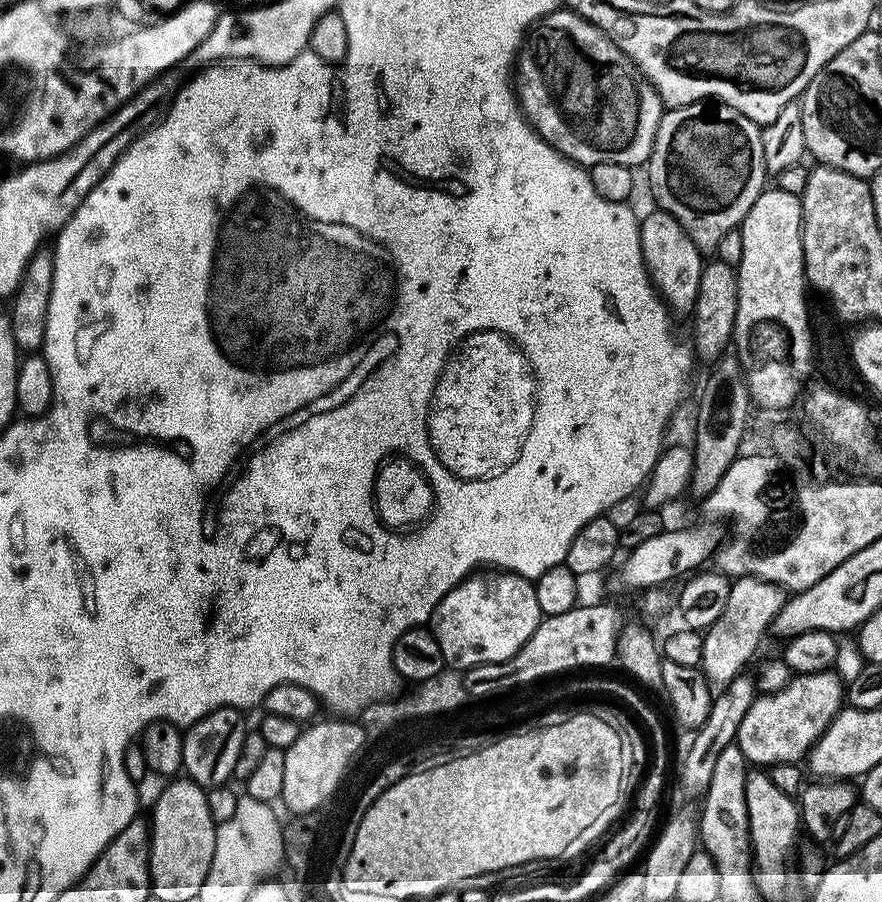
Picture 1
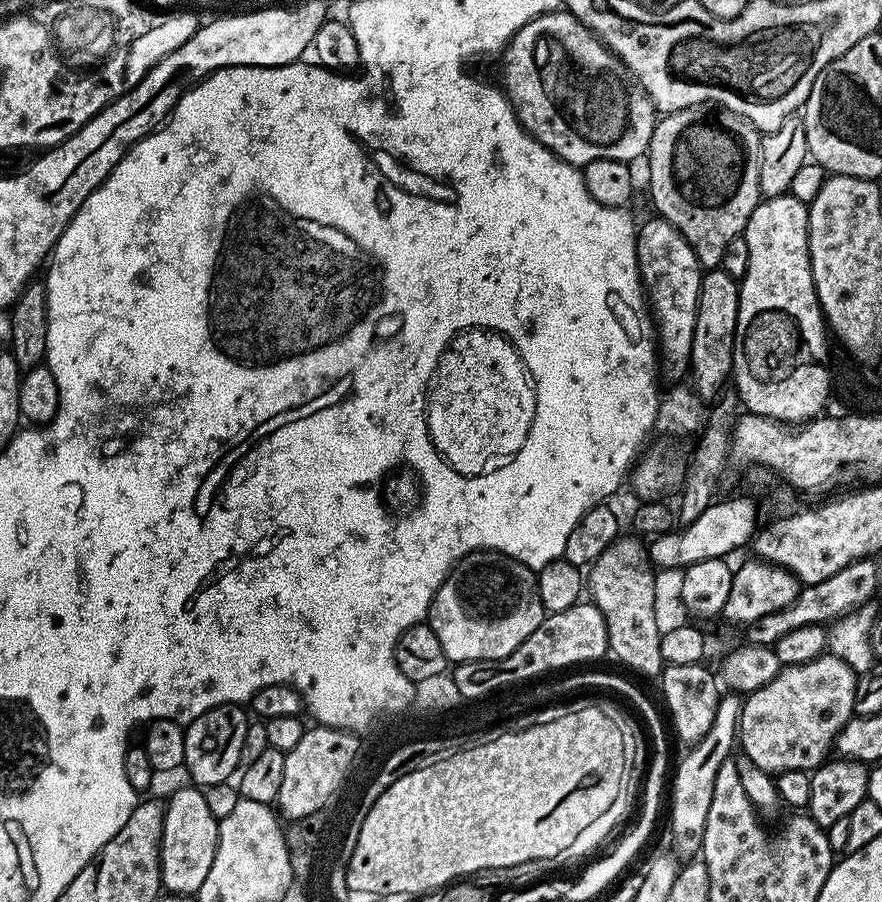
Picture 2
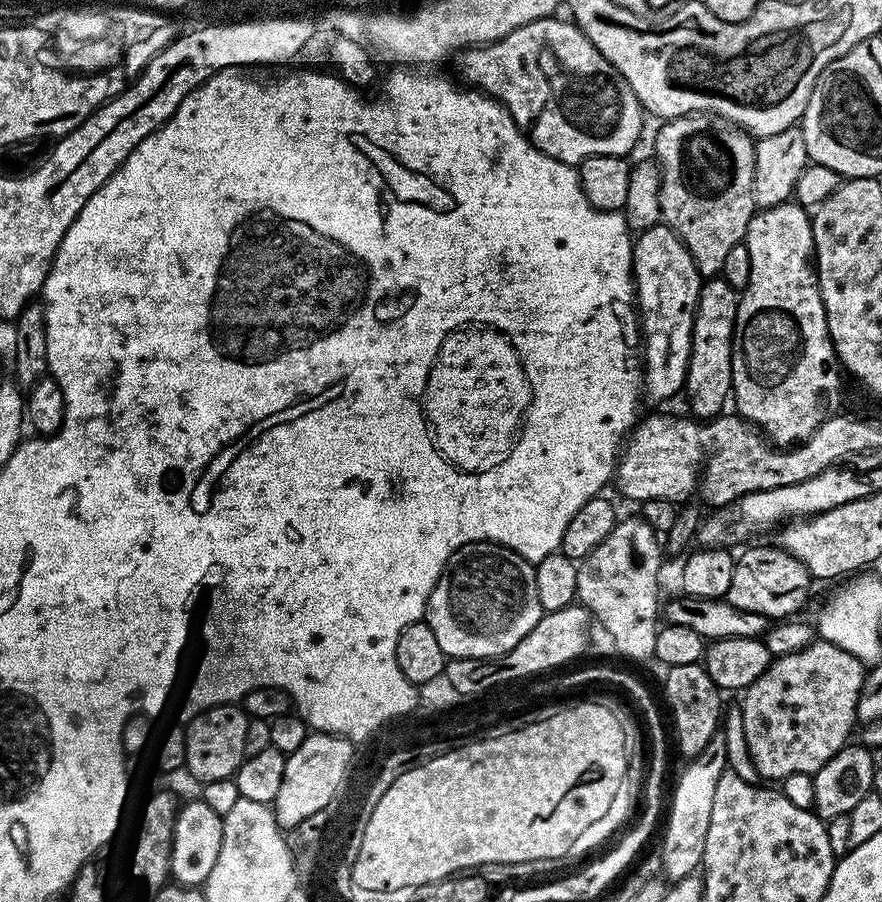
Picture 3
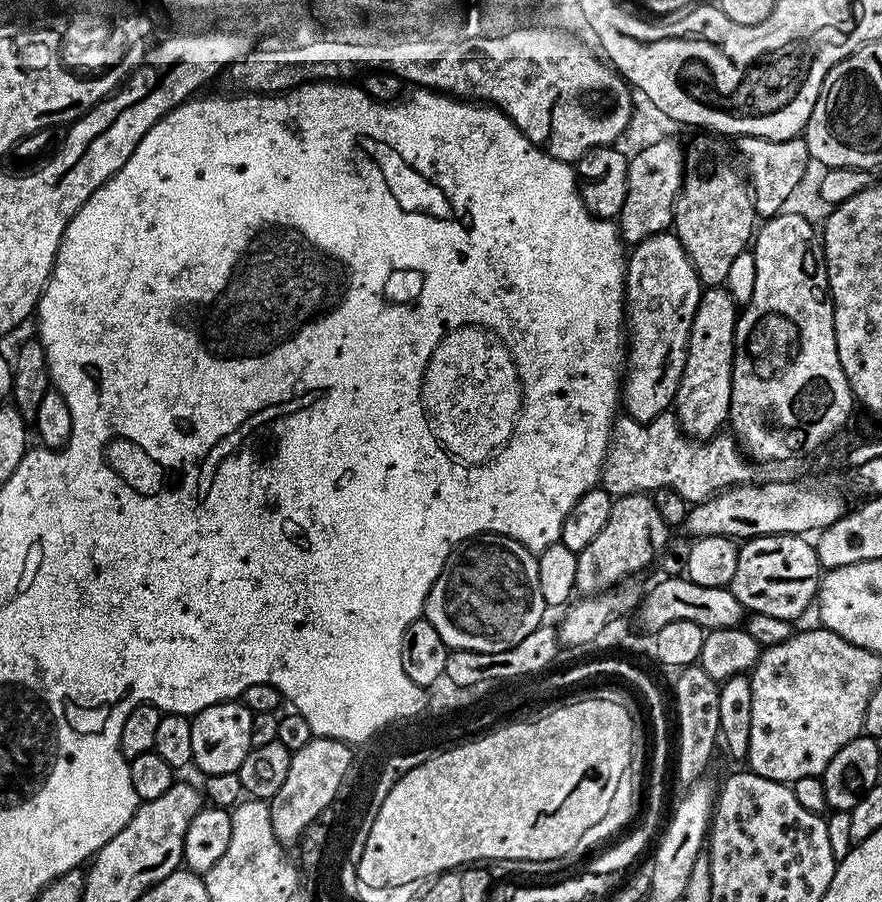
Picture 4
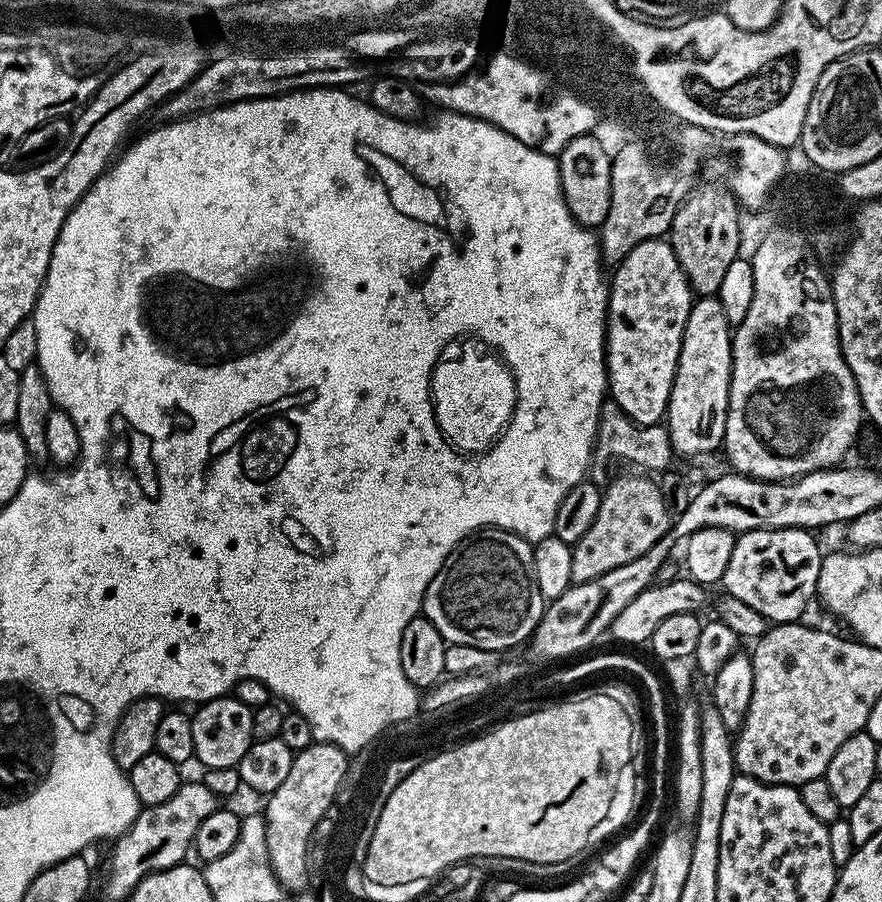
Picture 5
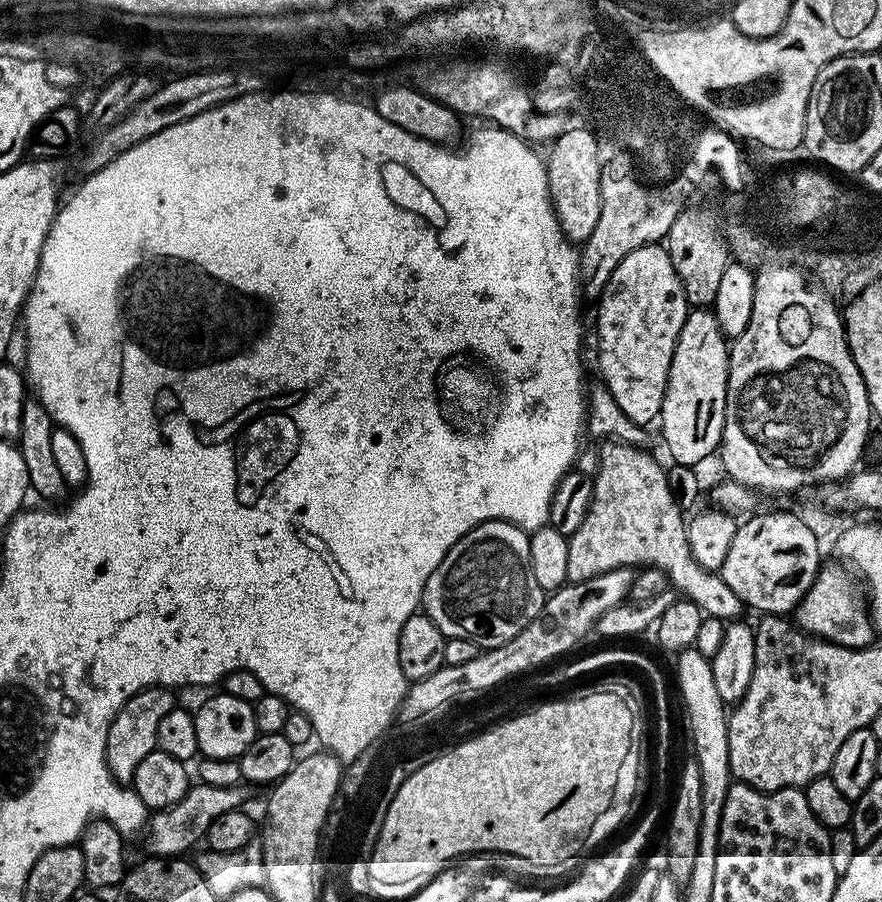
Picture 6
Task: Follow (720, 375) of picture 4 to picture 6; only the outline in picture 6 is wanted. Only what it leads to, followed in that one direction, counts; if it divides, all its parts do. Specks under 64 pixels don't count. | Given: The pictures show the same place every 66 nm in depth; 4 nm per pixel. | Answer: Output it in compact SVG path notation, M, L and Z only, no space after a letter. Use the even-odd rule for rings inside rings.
M693 307L674 346L668 385L658 417L664 444L675 463L700 466L711 452L713 455L719 449L724 438L729 363L730 344L718 326L715 311L711 307Z

